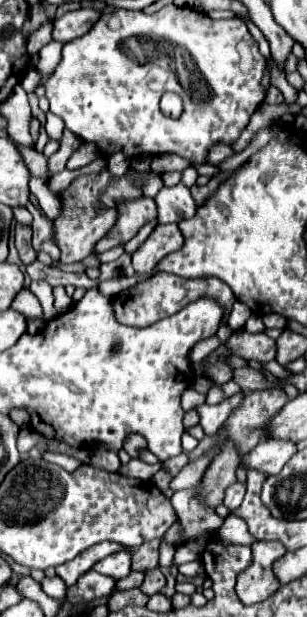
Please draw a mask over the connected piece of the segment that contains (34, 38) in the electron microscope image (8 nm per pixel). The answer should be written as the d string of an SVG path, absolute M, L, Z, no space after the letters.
M52 22L41 24L41 26L29 36L29 40L27 40L27 50L29 50L29 52L37 52L41 46L45 46L47 42L51 42L52 28Z

